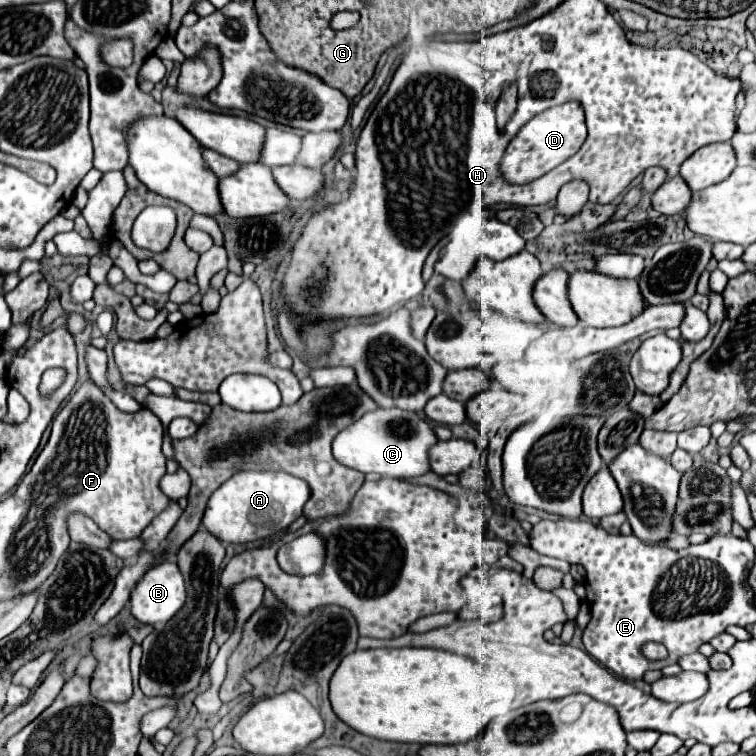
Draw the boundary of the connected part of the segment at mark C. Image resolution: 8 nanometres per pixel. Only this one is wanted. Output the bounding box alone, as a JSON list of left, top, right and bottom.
[333,408,439,478]

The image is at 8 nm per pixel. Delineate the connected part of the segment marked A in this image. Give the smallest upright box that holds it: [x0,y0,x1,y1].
[203,470,309,544]

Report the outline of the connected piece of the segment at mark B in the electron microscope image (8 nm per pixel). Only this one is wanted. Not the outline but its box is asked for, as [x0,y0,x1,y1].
[131,560,187,626]

